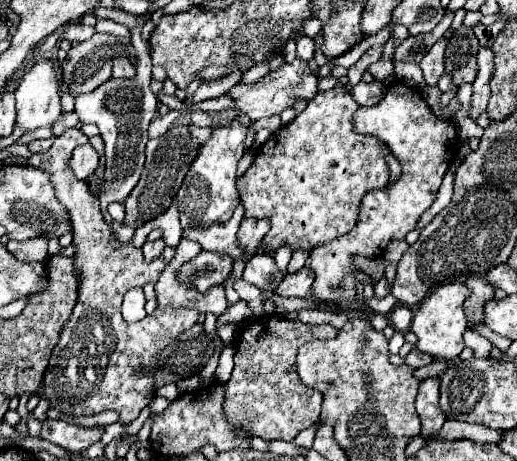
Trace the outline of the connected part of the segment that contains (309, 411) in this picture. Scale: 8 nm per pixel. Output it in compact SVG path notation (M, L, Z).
M263 315L243 323L239 329L235 369L225 383L225 415L231 423L239 423L263 441L293 441L299 431L319 419L323 403L323 395L317 389L305 387L295 371L297 349L311 339L333 339L337 337L337 329L331 325L303 325L279 315Z

